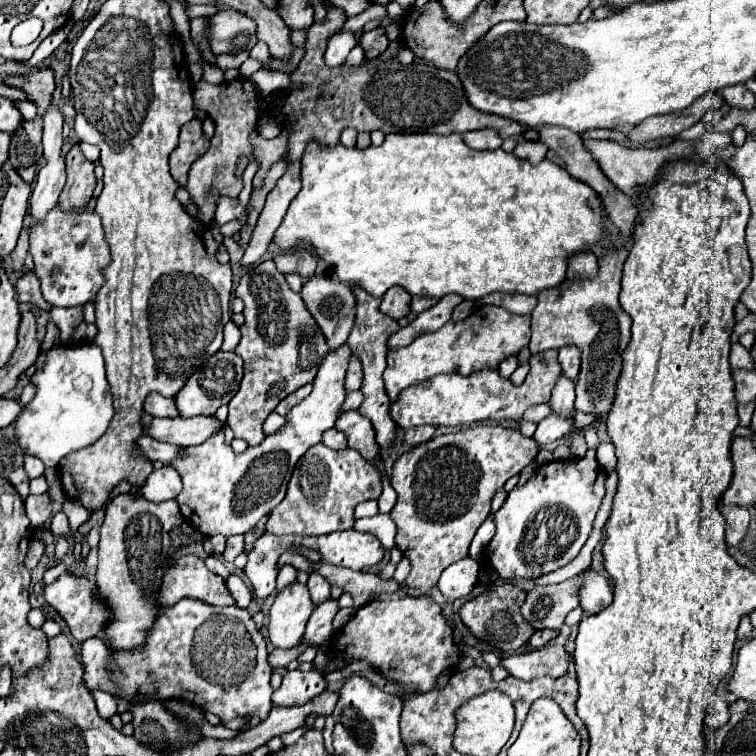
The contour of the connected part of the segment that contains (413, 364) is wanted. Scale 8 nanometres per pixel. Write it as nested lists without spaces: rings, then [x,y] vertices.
[[[484,305],[460,323],[448,321],[442,329],[416,337],[408,347],[390,349],[388,351],[388,367],[384,371],[386,393],[390,397],[390,403],[394,403],[394,401],[398,401],[398,397],[404,389],[420,385],[420,383],[432,379],[436,373],[472,375],[482,369],[496,369],[504,359],[508,359],[510,355],[518,355],[522,351],[522,347],[528,347],[528,343],[530,343],[530,315],[512,315],[510,311],[506,311],[498,305]]]

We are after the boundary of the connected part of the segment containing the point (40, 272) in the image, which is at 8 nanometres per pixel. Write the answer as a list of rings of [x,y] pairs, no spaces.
[[[60,205],[52,207],[42,221],[36,221],[30,227],[30,255],[34,259],[34,273],[42,285],[42,295],[52,307],[80,307],[86,301],[92,301],[104,285],[104,269],[110,265],[110,245],[98,213],[86,209],[64,211]]]

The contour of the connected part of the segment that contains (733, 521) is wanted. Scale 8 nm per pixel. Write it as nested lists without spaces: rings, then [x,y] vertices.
[[[720,505],[720,513],[726,519],[726,543],[728,545],[736,545],[738,541],[744,539],[748,523],[750,523],[750,513],[746,507],[738,507],[738,505]]]

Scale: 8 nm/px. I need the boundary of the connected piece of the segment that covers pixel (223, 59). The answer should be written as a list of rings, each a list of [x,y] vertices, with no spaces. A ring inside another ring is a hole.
[[[244,51],[244,53],[238,53],[238,55],[222,53],[222,55],[216,57],[216,63],[218,63],[218,67],[220,67],[222,71],[226,71],[226,69],[232,69],[232,67],[240,67],[246,59],[248,59],[248,53],[246,53],[246,51]]]

